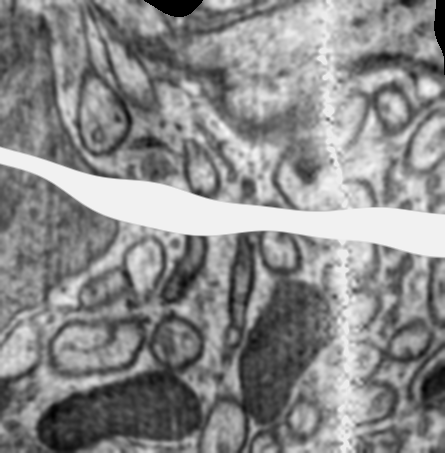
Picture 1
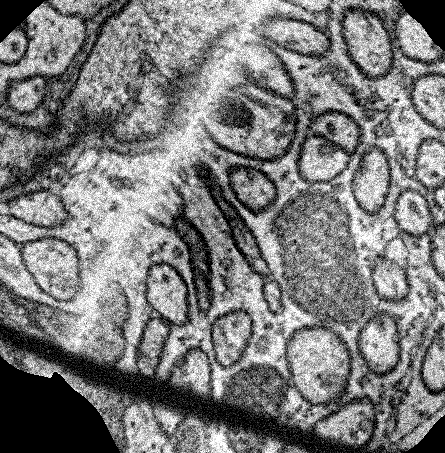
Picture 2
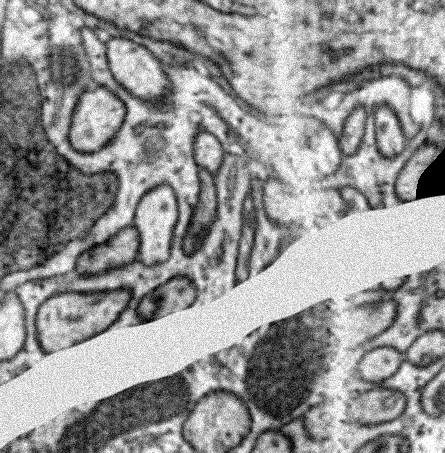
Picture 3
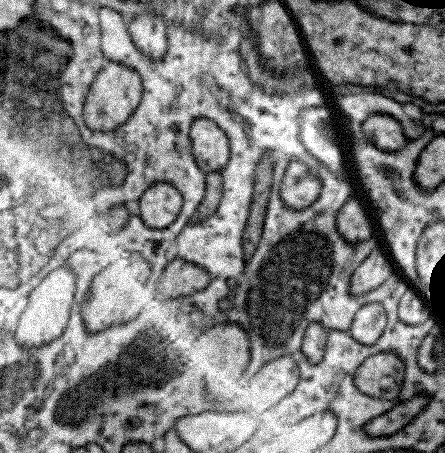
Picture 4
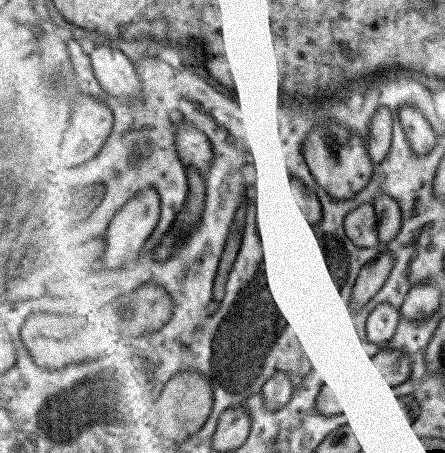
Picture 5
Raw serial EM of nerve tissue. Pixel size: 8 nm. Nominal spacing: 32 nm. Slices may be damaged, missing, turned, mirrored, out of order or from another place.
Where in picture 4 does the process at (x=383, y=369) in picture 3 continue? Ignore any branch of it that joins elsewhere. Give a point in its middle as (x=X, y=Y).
(x=370, y=322)

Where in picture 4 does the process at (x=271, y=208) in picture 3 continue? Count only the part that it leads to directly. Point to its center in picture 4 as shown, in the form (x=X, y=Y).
(x=300, y=188)

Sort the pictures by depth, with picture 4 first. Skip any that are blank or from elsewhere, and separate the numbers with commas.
4, 2, 1, 5, 3

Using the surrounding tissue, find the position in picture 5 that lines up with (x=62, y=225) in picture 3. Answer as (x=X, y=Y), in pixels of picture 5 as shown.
(x=39, y=256)

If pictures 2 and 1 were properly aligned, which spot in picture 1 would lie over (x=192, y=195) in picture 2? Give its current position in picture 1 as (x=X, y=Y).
(x=226, y=191)

